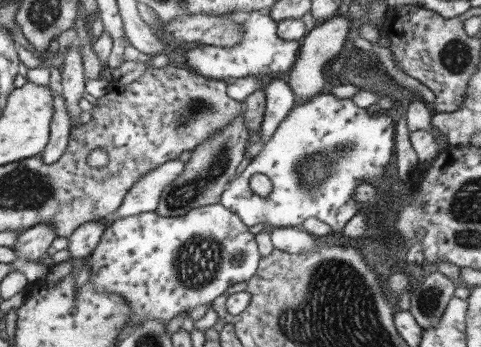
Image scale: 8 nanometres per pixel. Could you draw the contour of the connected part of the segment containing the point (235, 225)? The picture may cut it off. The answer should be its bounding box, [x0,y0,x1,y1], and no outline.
[84,202,261,322]

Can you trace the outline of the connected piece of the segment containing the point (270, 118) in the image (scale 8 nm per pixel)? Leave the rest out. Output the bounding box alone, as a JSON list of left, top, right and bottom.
[244,75,296,160]

